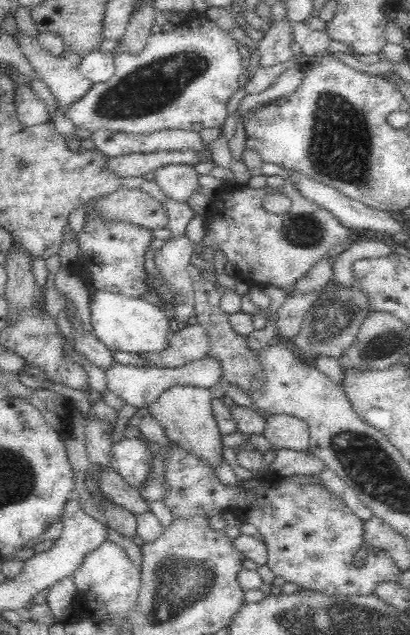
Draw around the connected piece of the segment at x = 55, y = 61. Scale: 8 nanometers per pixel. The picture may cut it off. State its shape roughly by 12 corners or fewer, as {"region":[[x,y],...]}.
{"region":[[20,29],[16,37],[36,77],[65,108],[93,83],[65,56],[51,56]]}

